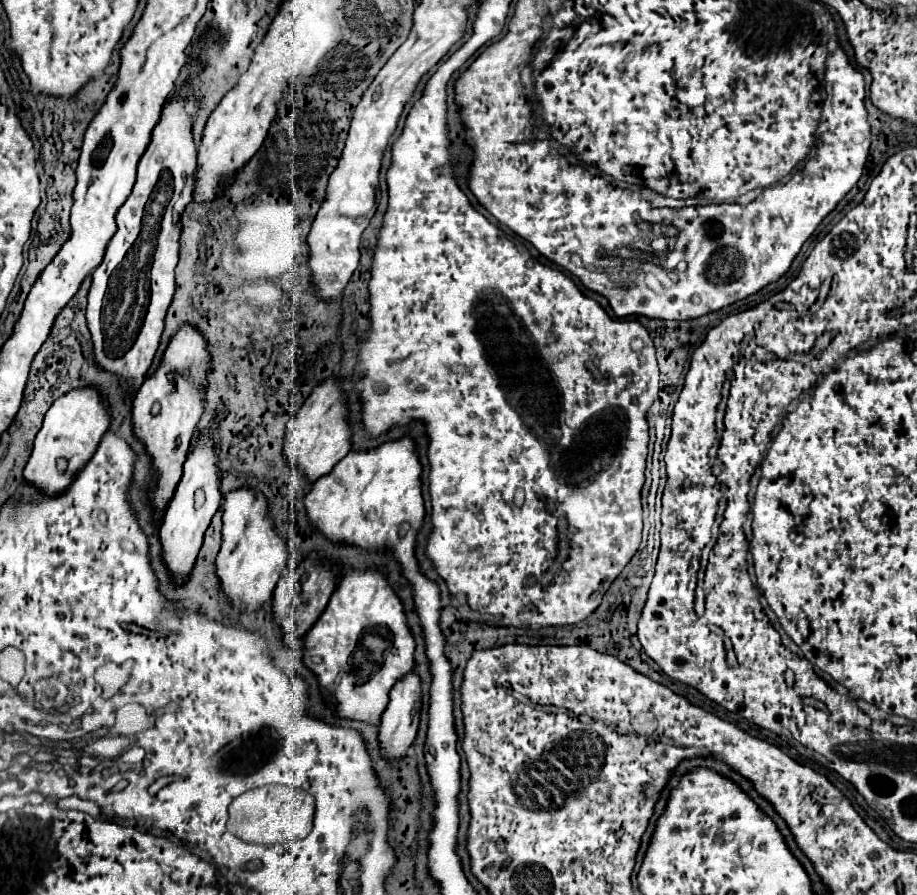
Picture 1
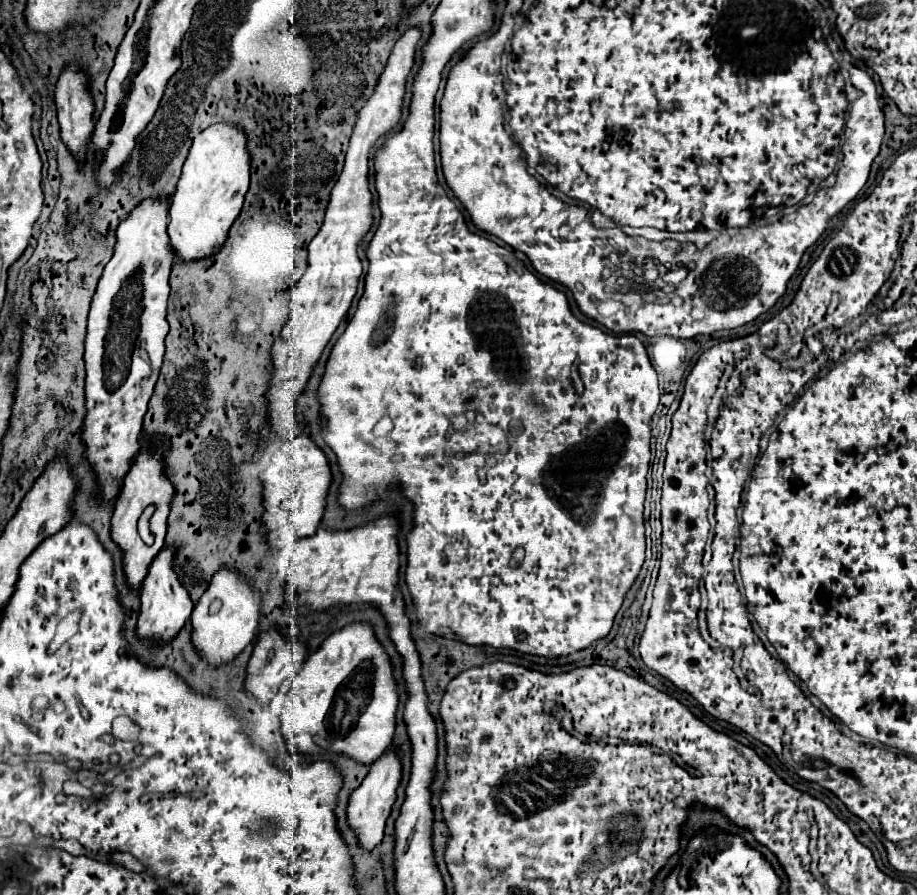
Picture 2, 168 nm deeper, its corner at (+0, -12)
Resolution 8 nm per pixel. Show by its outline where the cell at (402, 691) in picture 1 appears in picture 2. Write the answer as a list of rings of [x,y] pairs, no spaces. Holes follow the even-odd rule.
[[[389,748],[377,762],[373,762],[373,766],[369,768],[367,778],[363,780],[363,784],[351,794],[349,798],[349,806],[347,806],[347,824],[349,828],[355,832],[359,846],[365,852],[371,852],[375,846],[379,846],[381,838],[383,838],[383,828],[385,828],[385,820],[389,818],[391,806],[395,802],[395,790],[399,786],[401,780],[401,762],[399,756],[393,748]]]

